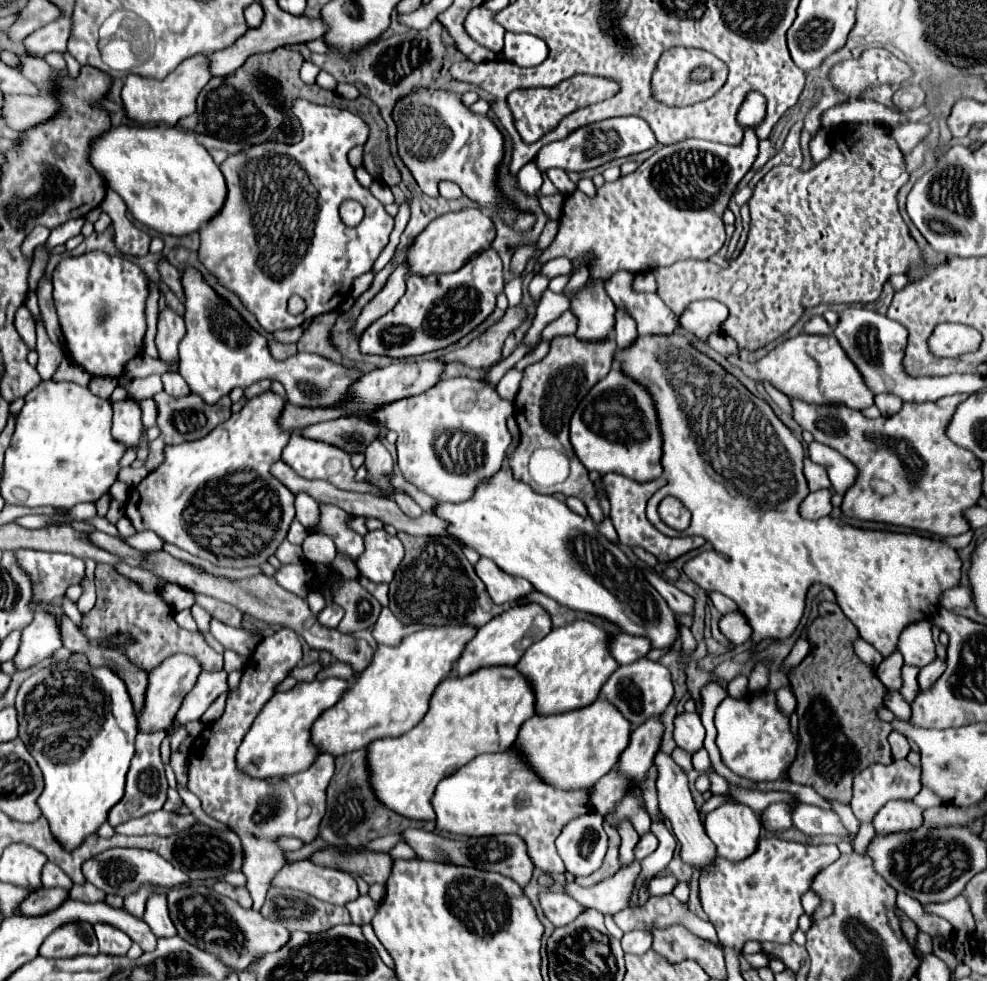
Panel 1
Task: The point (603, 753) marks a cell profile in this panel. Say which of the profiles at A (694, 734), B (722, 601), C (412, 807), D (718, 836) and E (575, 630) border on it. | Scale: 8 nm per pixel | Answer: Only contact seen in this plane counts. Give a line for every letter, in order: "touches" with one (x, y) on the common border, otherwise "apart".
A: apart
B: apart
C: touches (521, 727)
D: apart
E: touches (568, 710)

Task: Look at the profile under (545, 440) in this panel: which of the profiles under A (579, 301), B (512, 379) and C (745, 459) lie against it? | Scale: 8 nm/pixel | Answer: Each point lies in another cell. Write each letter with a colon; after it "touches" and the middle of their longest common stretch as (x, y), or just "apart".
A: touches (590, 339)
B: touches (519, 385)
C: touches (613, 356)

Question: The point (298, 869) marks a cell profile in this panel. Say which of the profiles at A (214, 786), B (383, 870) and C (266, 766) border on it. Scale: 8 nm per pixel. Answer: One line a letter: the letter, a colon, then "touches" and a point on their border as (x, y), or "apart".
A: touches (278, 873)
B: touches (332, 867)
C: apart

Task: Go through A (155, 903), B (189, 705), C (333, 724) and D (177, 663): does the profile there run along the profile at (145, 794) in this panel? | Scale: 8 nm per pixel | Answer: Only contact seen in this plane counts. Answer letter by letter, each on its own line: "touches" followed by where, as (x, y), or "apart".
A: apart
B: apart
C: apart
D: touches (152, 730)

